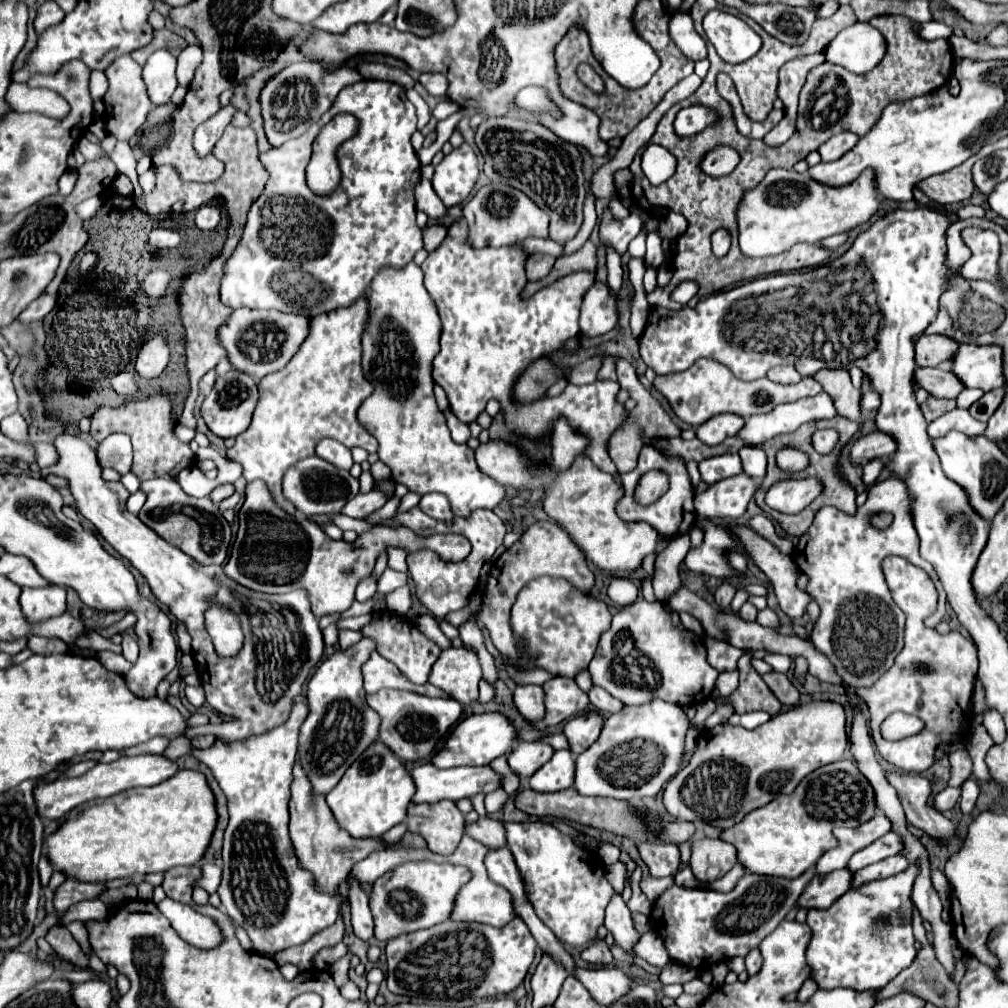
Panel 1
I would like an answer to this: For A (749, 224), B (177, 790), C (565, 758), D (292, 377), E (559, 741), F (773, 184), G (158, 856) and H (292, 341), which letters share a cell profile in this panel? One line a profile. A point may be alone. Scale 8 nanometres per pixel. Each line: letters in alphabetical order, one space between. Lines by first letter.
A F
B G
C
D
E
H

